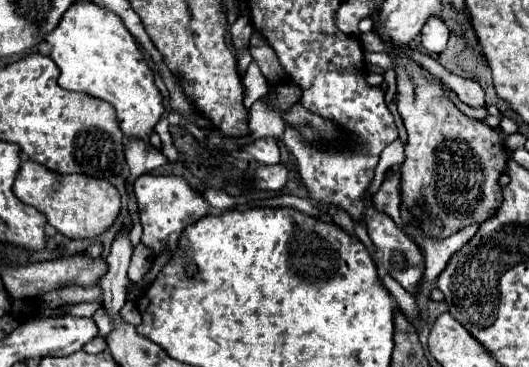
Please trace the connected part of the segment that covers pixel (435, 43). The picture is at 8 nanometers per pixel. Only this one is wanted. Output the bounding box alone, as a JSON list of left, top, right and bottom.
[422,17,450,53]

